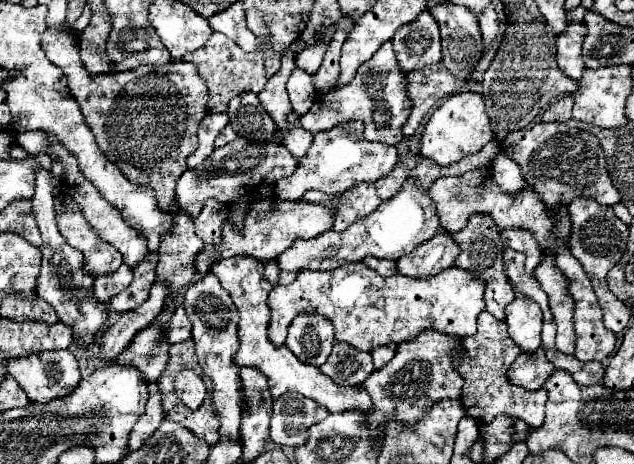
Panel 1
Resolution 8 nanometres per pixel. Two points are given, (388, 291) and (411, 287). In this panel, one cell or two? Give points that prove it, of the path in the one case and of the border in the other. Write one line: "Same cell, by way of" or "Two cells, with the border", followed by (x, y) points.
Same cell, by way of (400, 292)

